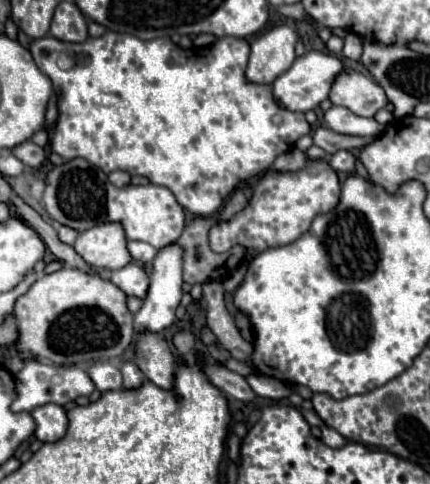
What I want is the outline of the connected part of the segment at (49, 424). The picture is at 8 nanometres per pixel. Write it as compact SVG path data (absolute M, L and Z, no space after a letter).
M43 405L31 411L37 429L35 429L35 437L43 443L47 441L59 441L65 431L67 431L67 413L63 407L59 405Z

